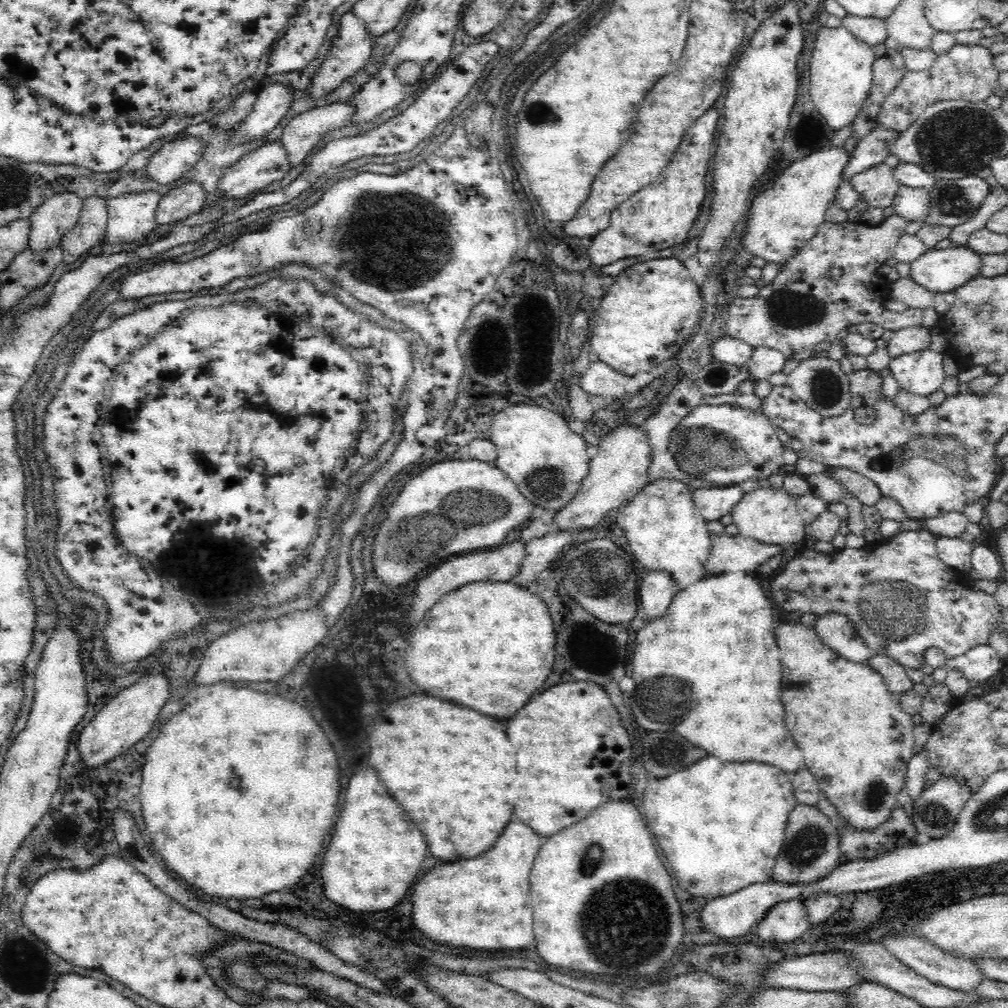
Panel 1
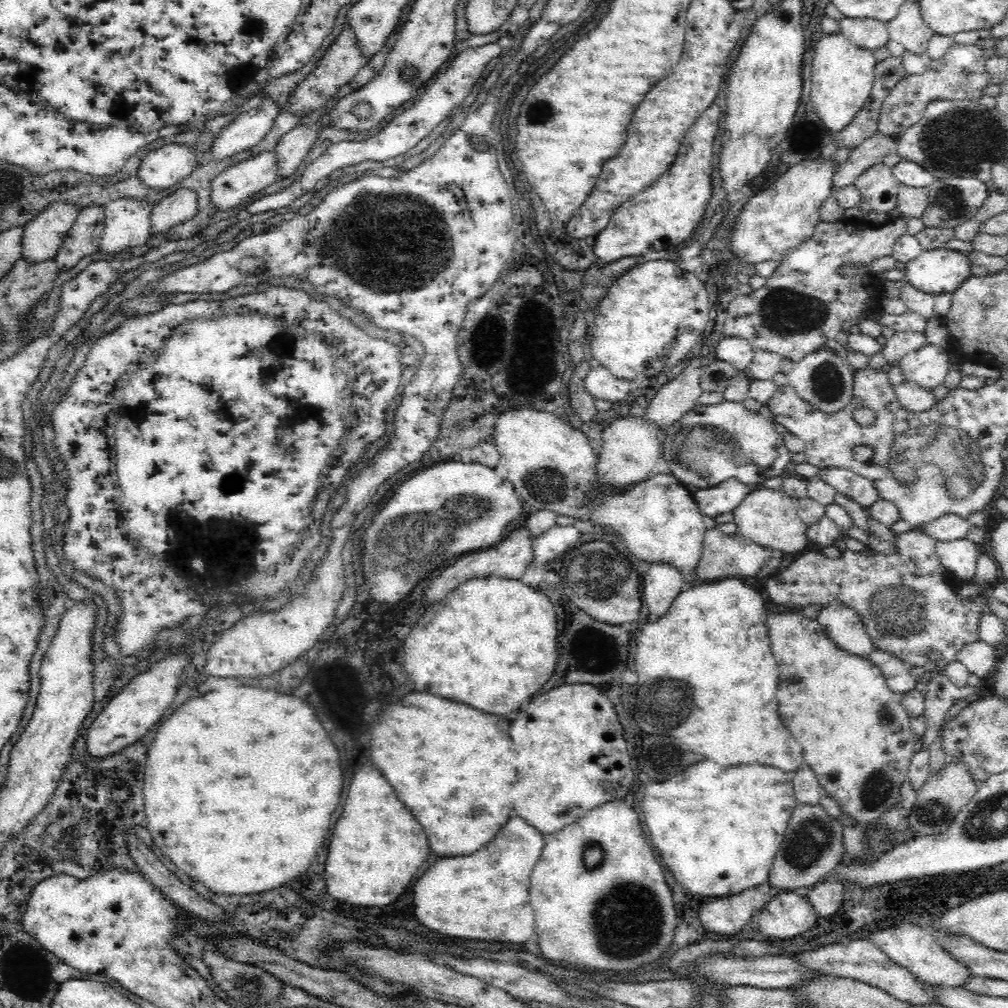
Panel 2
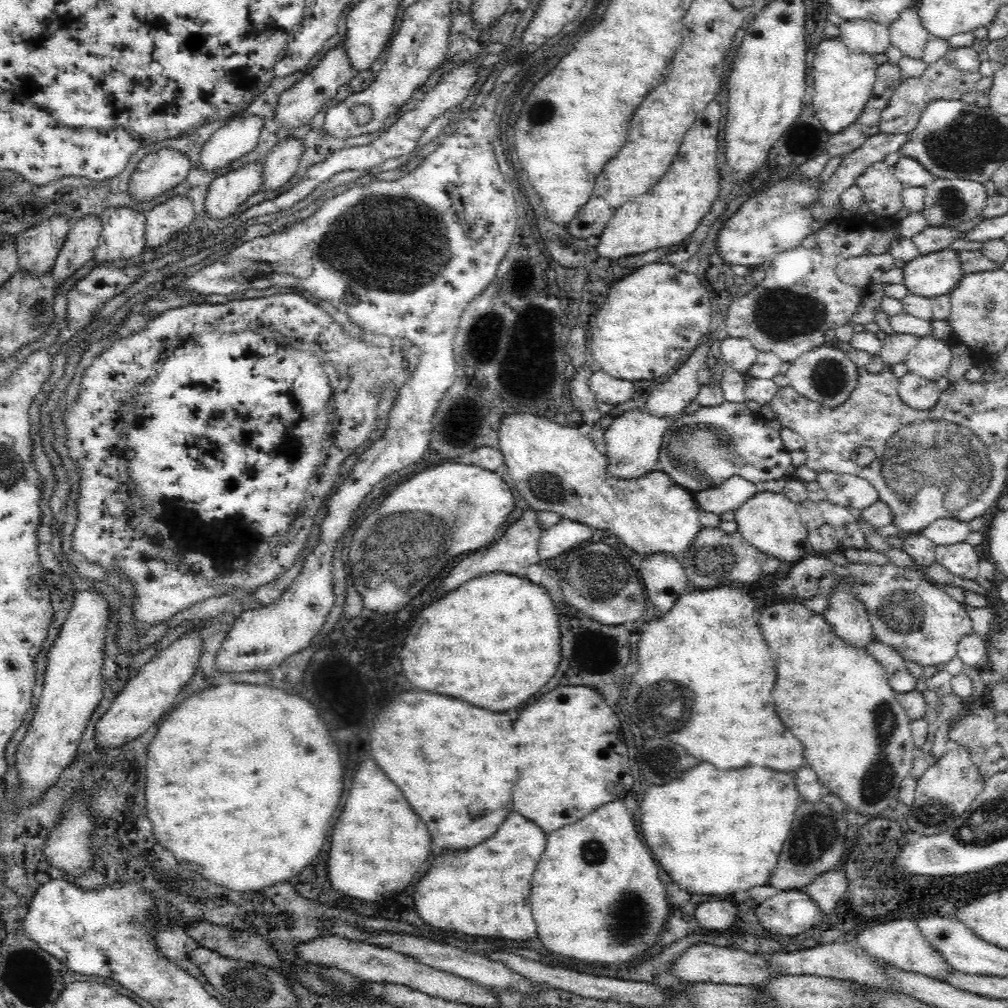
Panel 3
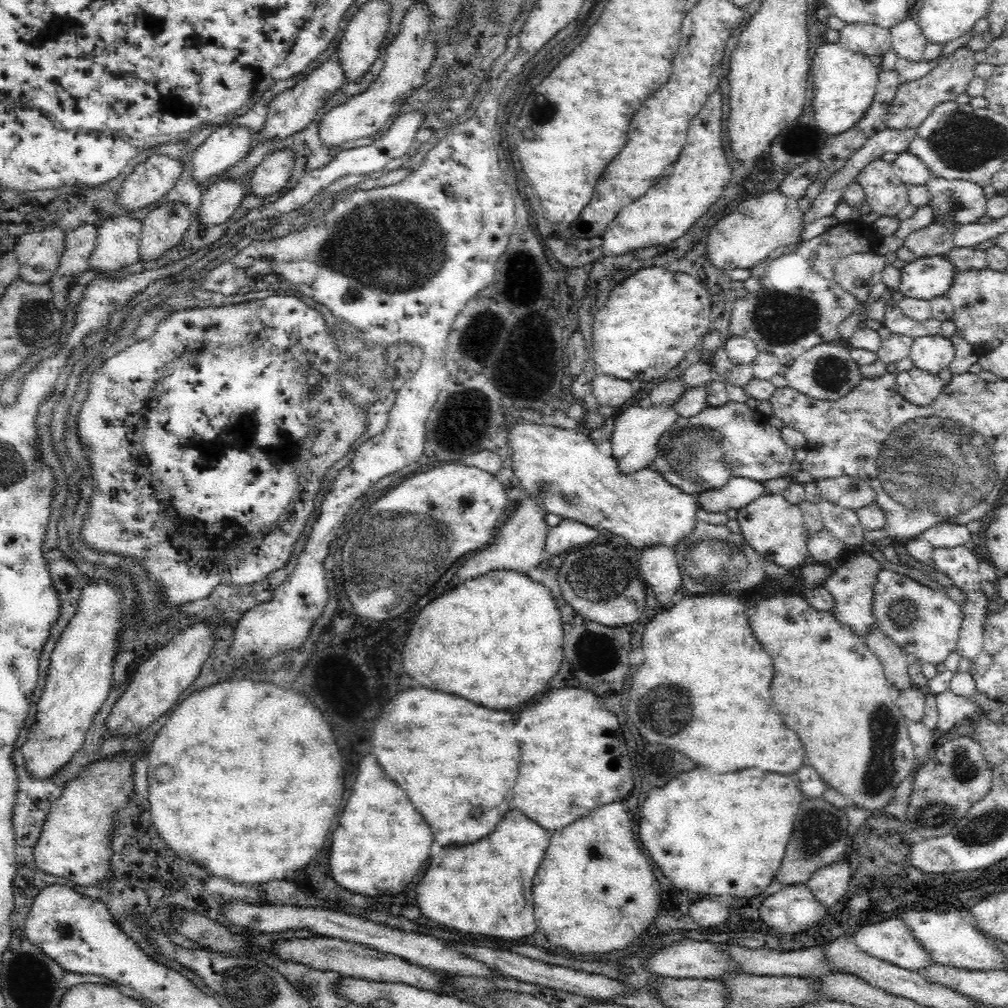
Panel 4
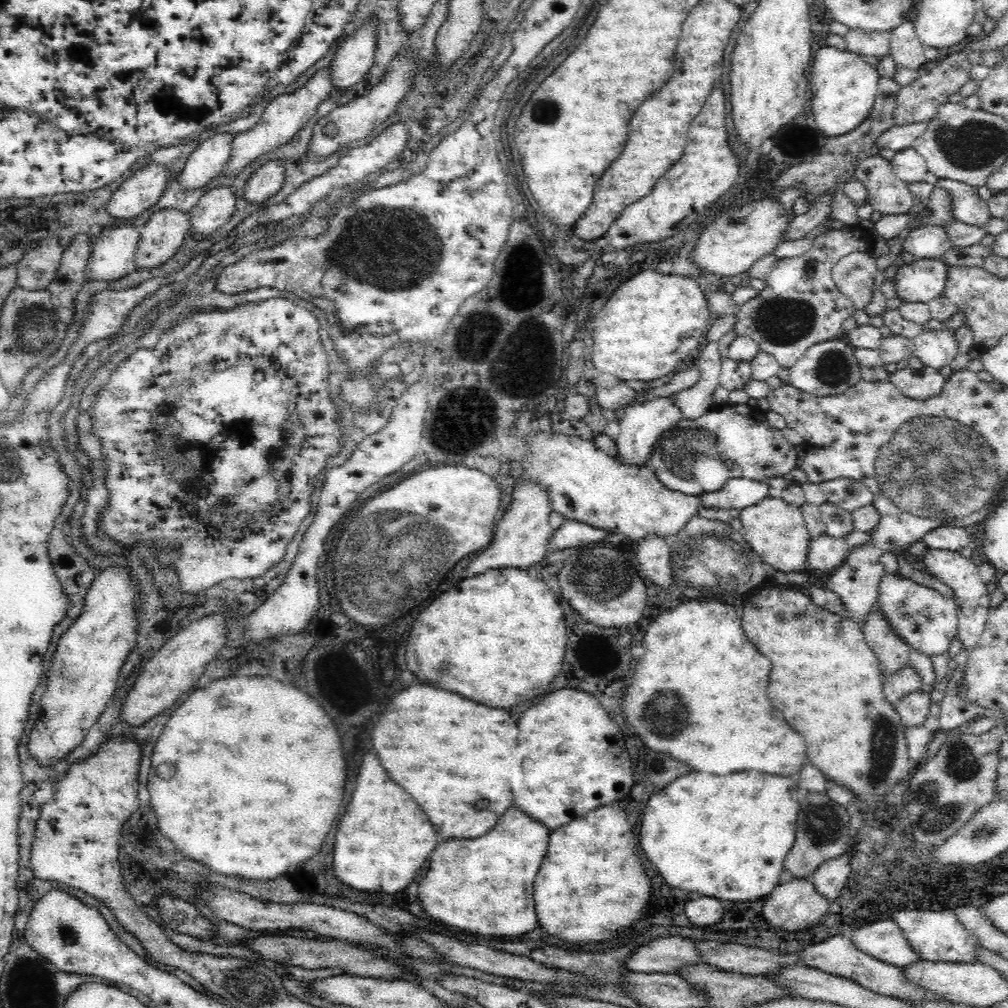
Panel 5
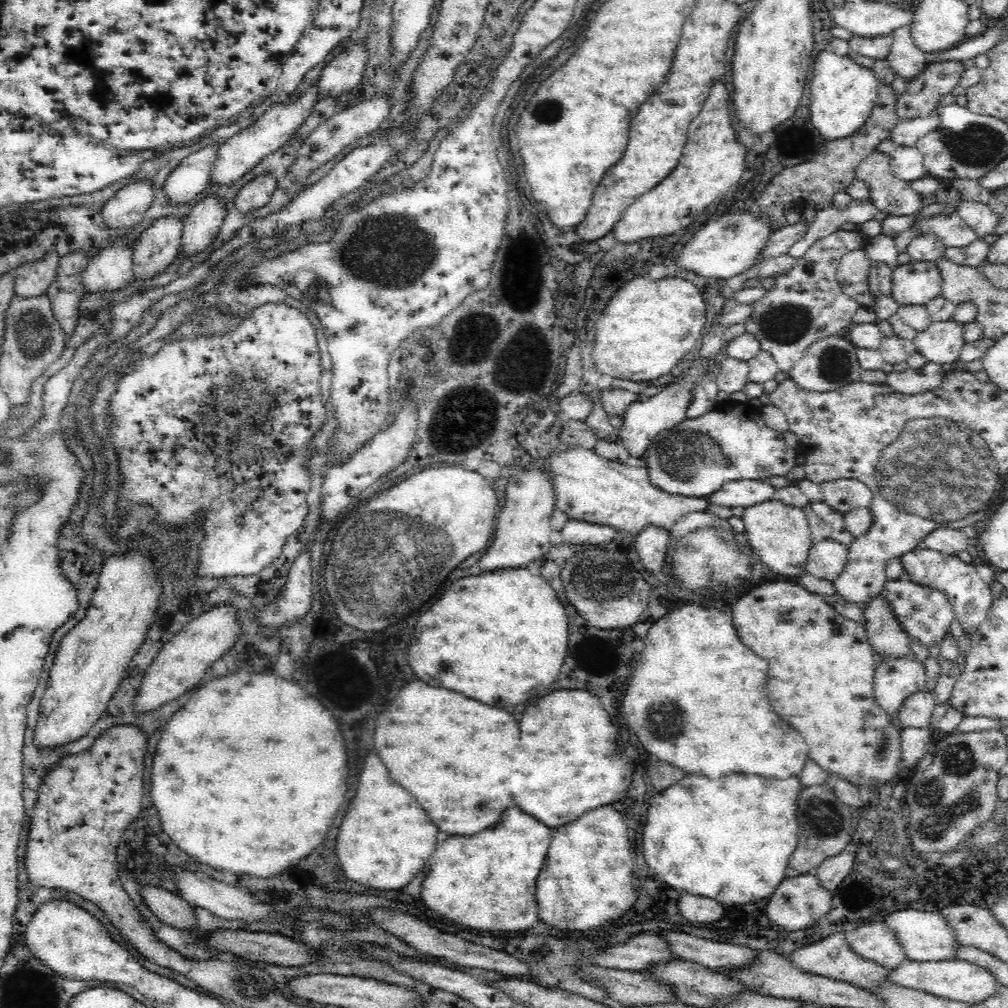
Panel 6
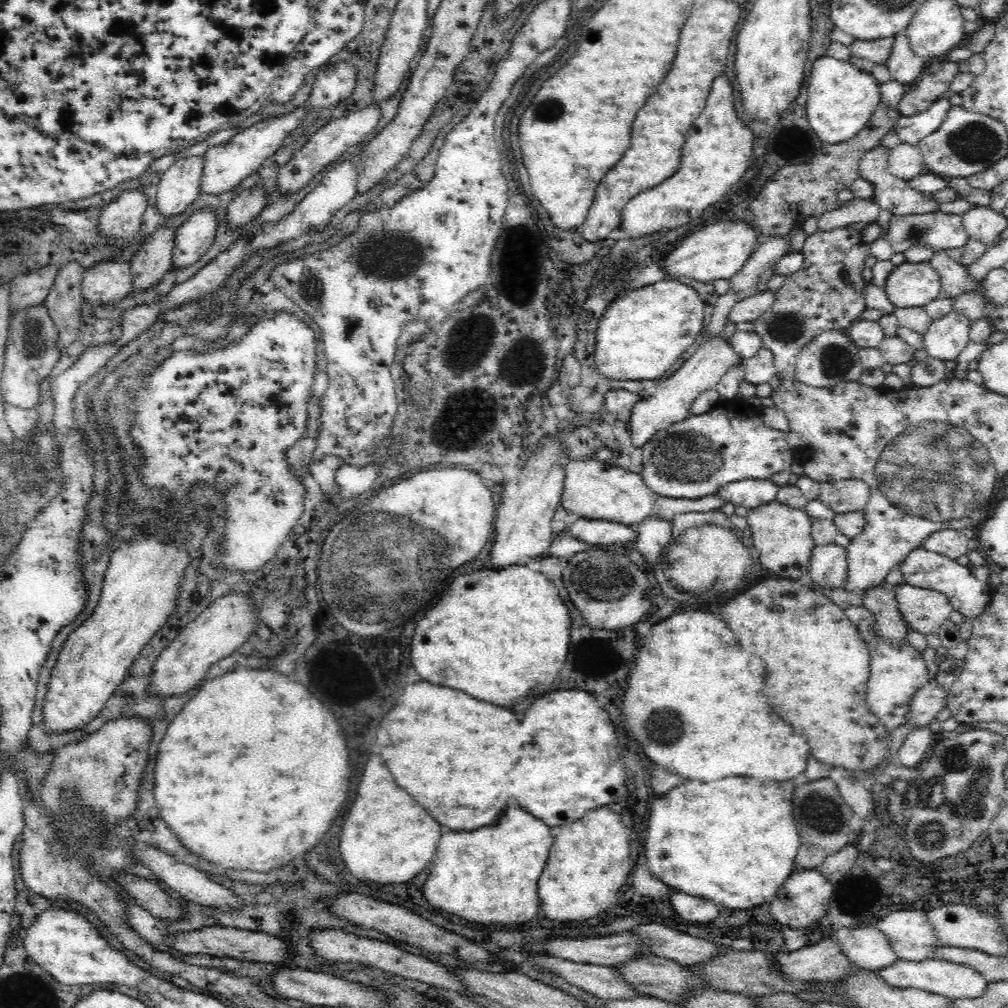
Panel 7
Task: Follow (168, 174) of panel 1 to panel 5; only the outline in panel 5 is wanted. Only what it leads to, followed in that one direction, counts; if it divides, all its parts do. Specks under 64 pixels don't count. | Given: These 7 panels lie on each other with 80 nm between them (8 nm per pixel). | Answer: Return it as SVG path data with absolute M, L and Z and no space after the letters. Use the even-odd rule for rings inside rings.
M150 163L146 168L132 171L126 182L112 194L106 213L125 223L132 223L145 210L152 208L165 192L166 170L162 165Z

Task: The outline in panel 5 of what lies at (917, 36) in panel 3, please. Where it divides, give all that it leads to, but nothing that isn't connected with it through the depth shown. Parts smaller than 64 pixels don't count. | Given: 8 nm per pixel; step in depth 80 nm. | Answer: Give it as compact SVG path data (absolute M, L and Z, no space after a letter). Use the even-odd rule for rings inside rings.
M912 19L903 22L891 30L892 40L889 55L896 67L917 71L927 62L924 48L914 33Z

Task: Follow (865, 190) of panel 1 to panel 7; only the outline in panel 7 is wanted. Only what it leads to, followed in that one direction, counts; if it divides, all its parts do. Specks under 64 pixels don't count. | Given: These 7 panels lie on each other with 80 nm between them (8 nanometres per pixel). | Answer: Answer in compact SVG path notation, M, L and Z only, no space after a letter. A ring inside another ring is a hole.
M878 144L874 146L874 149L871 149L866 155L862 156L859 162L860 177L874 186L874 197L876 197L880 208L889 210L892 214L898 216L941 212L939 210L940 203L932 195L918 192L918 190L909 186L908 181L898 179L889 172L890 152L890 148Z

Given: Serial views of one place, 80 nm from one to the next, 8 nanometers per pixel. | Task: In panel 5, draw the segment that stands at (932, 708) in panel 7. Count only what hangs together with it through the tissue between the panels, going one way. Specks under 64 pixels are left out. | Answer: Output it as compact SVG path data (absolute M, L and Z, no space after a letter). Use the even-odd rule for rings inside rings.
M930 689L916 691L907 694L904 698L895 704L895 709L898 710L898 716L901 719L901 724L905 728L916 726L920 728L926 722L930 712Z

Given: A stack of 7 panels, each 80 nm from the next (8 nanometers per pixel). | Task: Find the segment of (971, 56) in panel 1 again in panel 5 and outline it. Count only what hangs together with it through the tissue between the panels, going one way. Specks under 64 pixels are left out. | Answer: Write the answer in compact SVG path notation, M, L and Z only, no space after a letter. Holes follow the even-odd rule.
M959 51L947 55L940 60L932 70L926 74L918 76L916 80L908 86L903 86L898 91L897 105L894 109L894 119L896 125L910 125L916 122L929 122L937 114L937 109L948 101L950 94L958 93L962 84L968 81L970 72L970 63L966 59L966 53Z

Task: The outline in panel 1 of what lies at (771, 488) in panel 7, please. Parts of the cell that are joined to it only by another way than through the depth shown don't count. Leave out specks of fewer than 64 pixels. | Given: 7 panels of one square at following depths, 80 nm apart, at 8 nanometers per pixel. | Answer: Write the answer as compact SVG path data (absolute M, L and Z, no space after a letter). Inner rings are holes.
M728 483L726 486L692 487L695 510L706 520L719 520L731 510L747 492L748 485Z

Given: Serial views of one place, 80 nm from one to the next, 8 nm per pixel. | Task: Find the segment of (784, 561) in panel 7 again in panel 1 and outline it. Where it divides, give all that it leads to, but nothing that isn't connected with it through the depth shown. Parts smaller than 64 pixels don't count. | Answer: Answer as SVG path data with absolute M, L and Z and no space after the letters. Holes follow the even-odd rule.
M755 485L748 487L746 493L734 505L731 510L734 524L738 529L738 534L750 537L758 542L768 543L768 545L795 545L795 548L803 548L805 540L804 519L797 511L795 498L791 497L782 488L772 489L770 486Z

